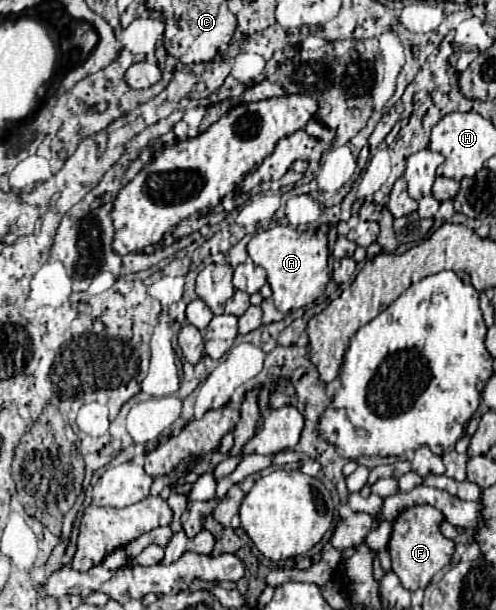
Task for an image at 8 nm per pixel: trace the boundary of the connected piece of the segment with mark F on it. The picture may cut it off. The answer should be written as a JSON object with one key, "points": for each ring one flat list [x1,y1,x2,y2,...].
{"points":[[413,505,413,509,405,509,405,513,399,513,399,517,393,521,393,531,389,539,389,555,393,563,393,571,401,579,403,587,409,591,425,589,433,575,441,571,453,557,455,541,445,539,439,531,439,523,443,521,443,513,439,509,433,509,431,505]]}

